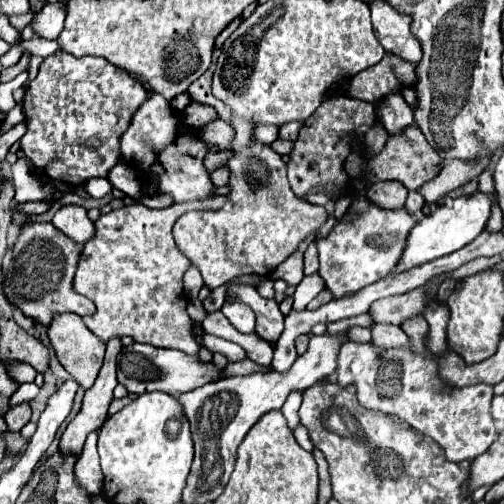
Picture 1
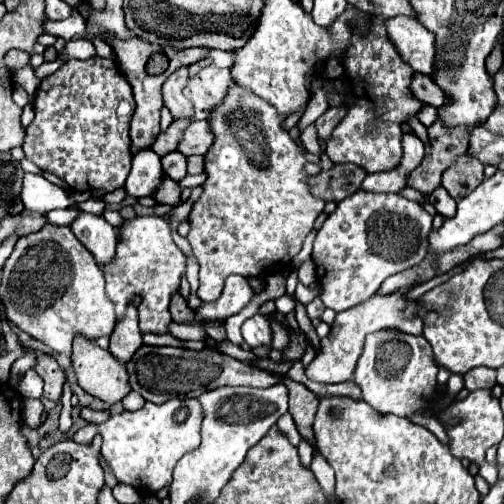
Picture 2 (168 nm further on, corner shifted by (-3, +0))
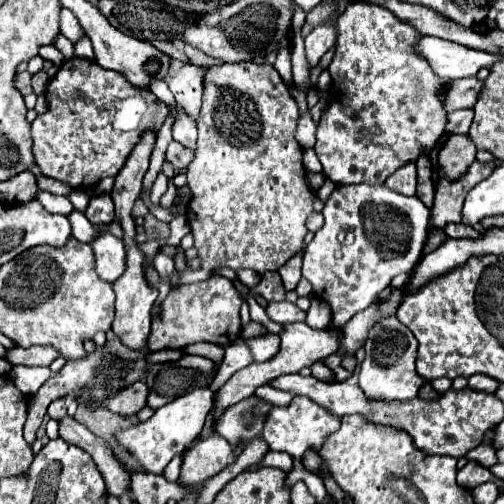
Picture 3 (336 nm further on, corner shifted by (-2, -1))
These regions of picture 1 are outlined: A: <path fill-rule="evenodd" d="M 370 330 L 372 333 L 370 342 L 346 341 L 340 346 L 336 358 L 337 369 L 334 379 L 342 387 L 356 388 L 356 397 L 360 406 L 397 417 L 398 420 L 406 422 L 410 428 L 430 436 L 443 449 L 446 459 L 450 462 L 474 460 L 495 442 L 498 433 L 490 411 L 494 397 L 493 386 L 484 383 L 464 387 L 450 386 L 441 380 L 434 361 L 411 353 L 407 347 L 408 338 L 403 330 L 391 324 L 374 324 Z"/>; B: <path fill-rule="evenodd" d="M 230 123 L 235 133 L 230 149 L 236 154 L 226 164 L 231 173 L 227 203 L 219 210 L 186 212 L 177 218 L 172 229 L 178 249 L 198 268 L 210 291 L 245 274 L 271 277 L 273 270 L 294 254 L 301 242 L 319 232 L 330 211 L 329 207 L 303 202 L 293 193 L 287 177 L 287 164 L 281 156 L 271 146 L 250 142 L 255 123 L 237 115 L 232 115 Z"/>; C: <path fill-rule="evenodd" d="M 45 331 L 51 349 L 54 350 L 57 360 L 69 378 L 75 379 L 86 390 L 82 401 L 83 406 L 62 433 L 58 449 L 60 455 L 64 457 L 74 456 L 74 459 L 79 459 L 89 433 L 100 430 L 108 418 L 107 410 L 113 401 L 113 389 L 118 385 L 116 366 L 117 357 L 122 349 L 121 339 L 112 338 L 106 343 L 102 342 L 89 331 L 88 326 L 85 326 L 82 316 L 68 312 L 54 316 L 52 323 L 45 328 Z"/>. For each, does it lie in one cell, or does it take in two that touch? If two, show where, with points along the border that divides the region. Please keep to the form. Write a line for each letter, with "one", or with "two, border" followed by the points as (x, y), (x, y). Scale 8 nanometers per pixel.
A: two, border (370, 342), (377, 349), (406, 346)
B: one
C: two, border (106, 343), (98, 373), (86, 391)

